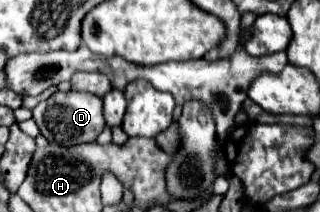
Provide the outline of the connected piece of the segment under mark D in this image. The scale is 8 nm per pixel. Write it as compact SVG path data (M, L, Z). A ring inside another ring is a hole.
M66 91L66 93L54 93L50 99L40 101L34 109L34 121L40 129L40 133L50 141L64 147L76 147L82 143L92 143L106 127L104 111L102 111L102 99L88 93L78 91Z

